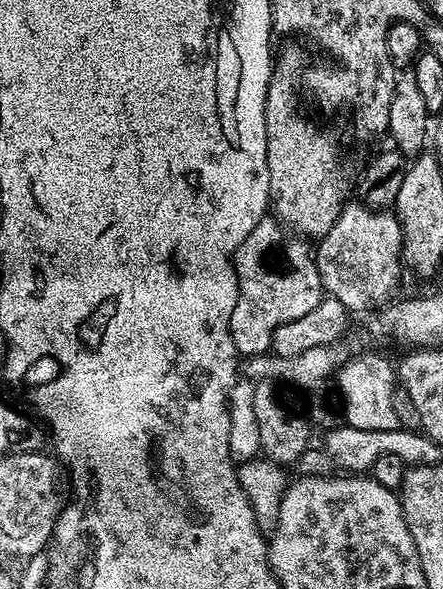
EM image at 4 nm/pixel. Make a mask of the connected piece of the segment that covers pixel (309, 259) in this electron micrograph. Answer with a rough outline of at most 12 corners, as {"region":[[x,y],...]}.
{"region":[[267,215],[233,255],[232,343],[271,352],[324,298],[311,242]]}

